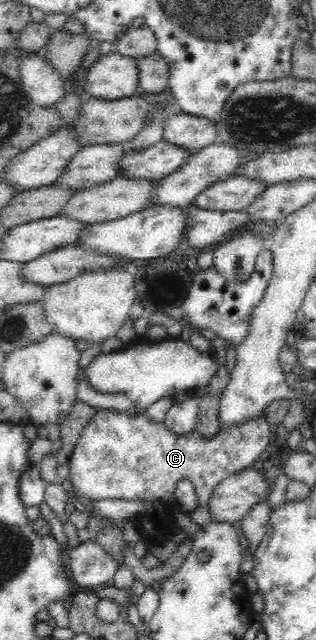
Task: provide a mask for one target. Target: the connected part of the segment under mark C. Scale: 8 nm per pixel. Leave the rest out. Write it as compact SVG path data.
M95 408L95 413L87 420L74 445L68 465L70 466L69 481L78 496L86 496L92 501L104 498L141 501L143 510L138 512L138 516L134 517L133 521L139 523L142 539L146 538L146 542L151 542L159 539L166 540L170 530L177 524L171 510L177 508L175 489L179 481L189 480L196 493L197 506L207 507L216 486L219 486L229 475L252 467L253 462L262 457L265 450L269 448L271 434L270 424L262 414L241 424L220 426L219 431L208 438L198 430L193 430L189 434L173 434L165 426L164 421L153 421L145 411L135 408L133 413L125 413Z

